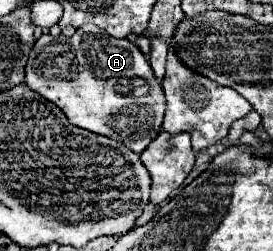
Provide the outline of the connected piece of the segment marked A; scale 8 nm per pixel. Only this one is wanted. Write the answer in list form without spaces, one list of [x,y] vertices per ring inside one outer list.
[[[93,24],[77,28],[71,38],[43,34],[29,52],[25,84],[59,106],[71,124],[113,138],[137,154],[161,132],[165,96],[147,58],[127,38],[113,38]]]

